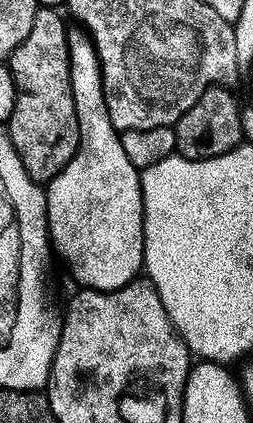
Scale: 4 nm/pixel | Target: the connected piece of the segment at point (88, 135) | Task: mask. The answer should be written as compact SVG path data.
M84 30L69 33L69 73L75 118L79 118L79 146L71 162L45 188L49 242L81 288L110 292L138 279L145 262L141 172L131 166L123 150L121 133L111 122L101 63L93 39Z

